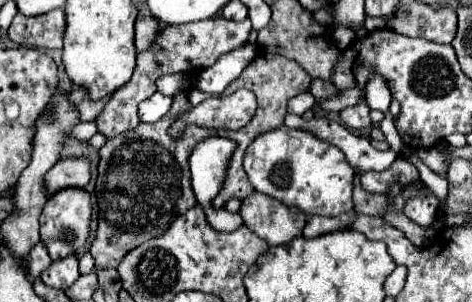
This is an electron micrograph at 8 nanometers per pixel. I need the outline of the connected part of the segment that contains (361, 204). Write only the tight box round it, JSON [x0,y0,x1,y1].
[353,174,387,214]

